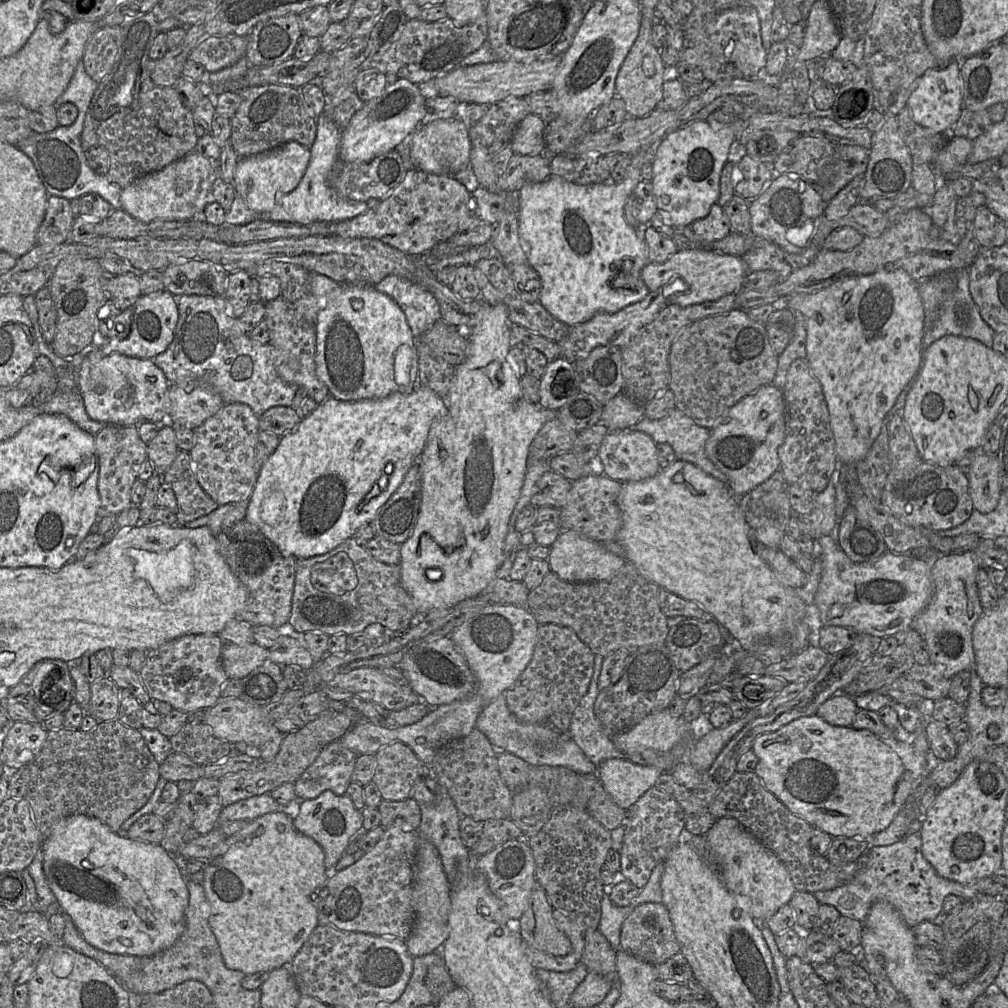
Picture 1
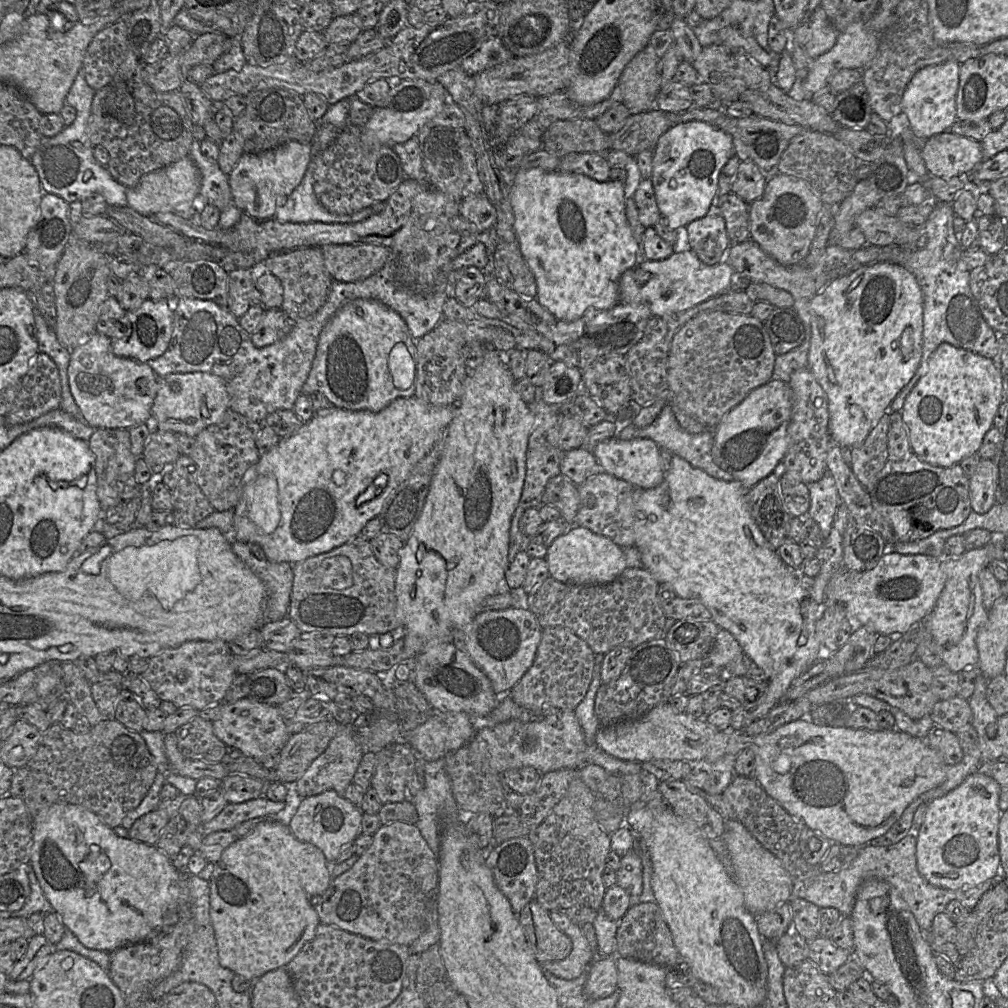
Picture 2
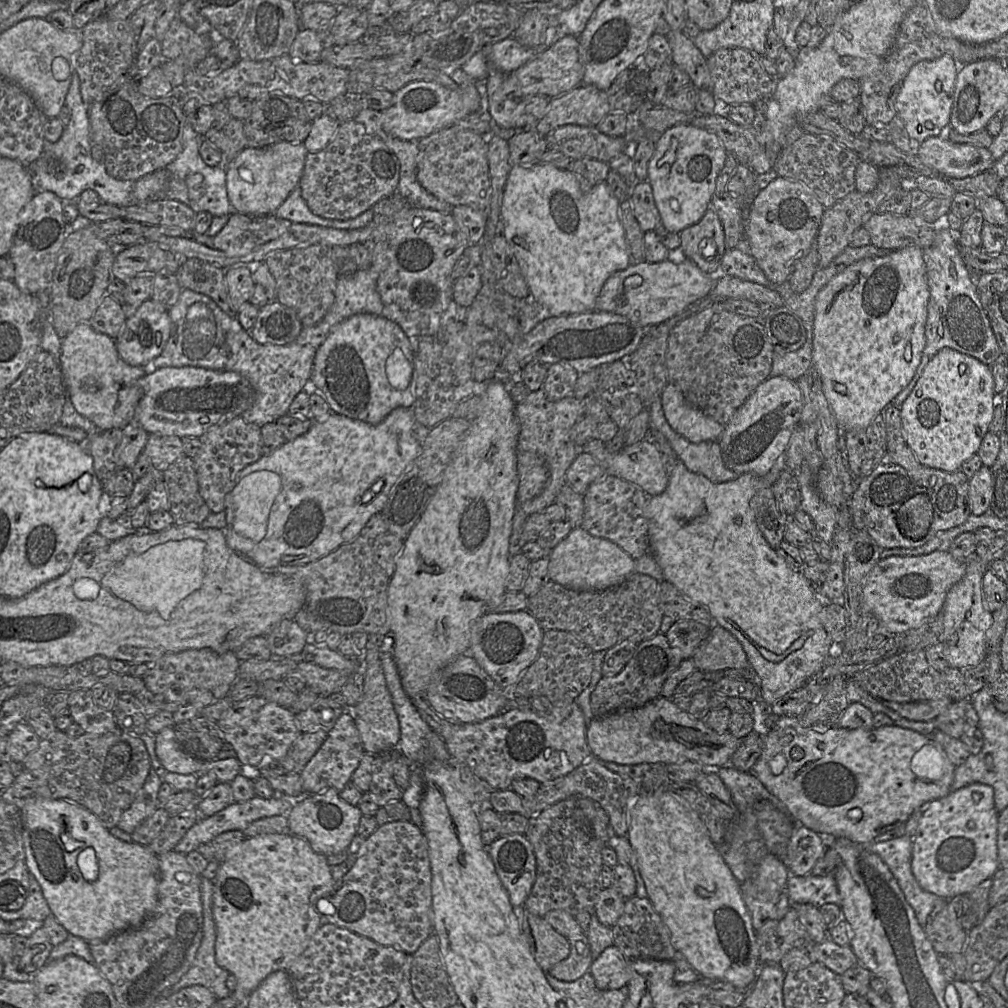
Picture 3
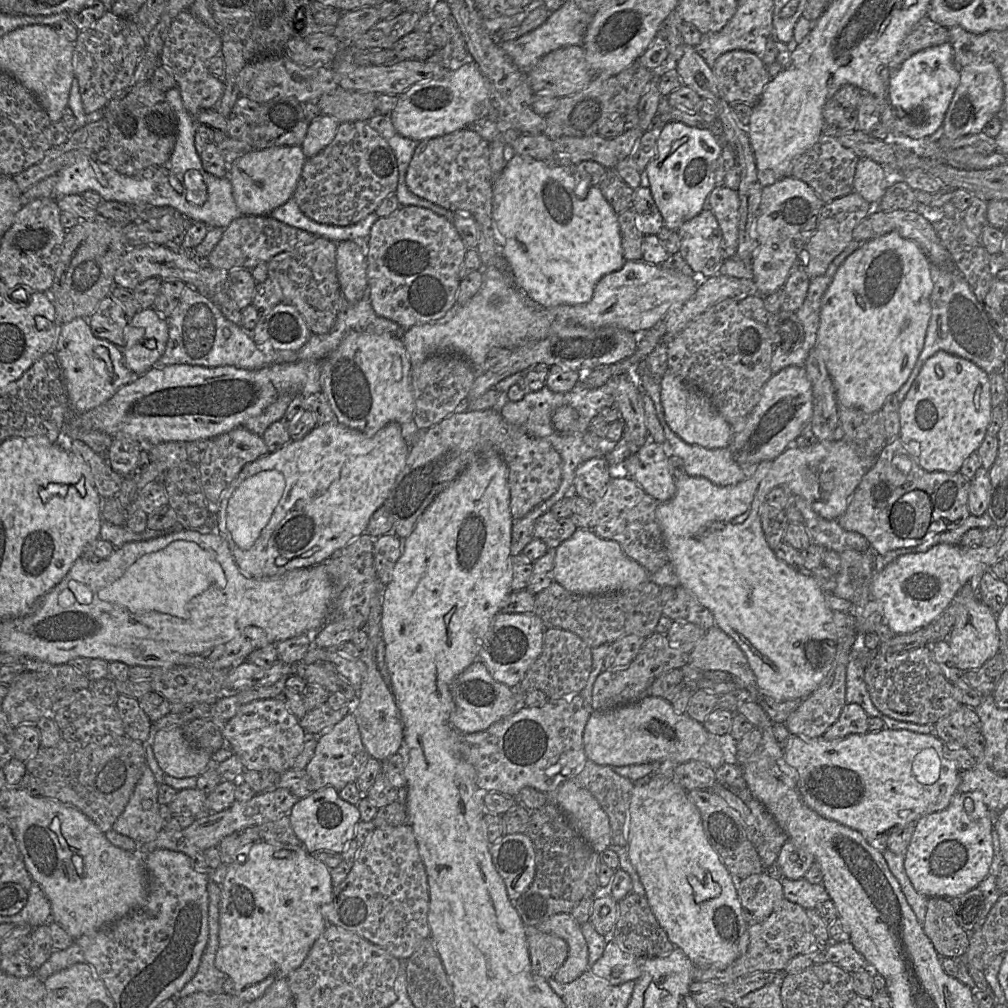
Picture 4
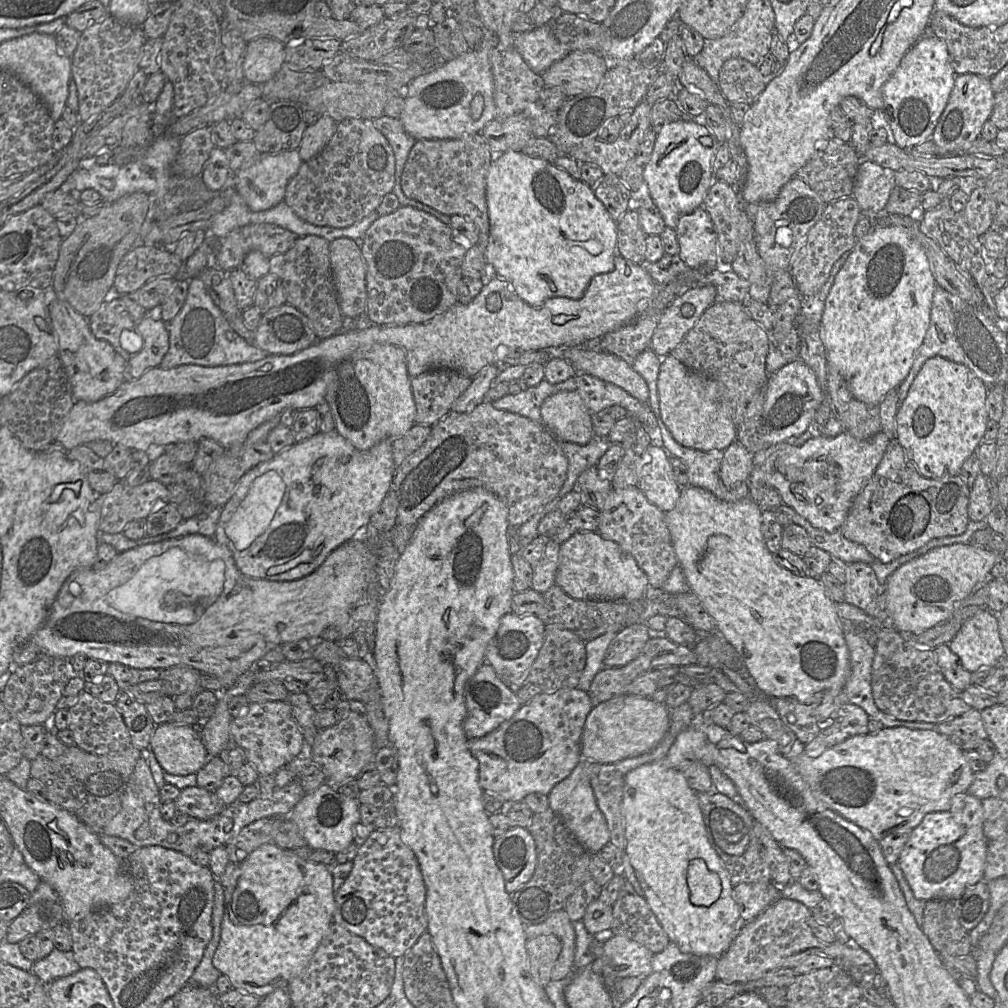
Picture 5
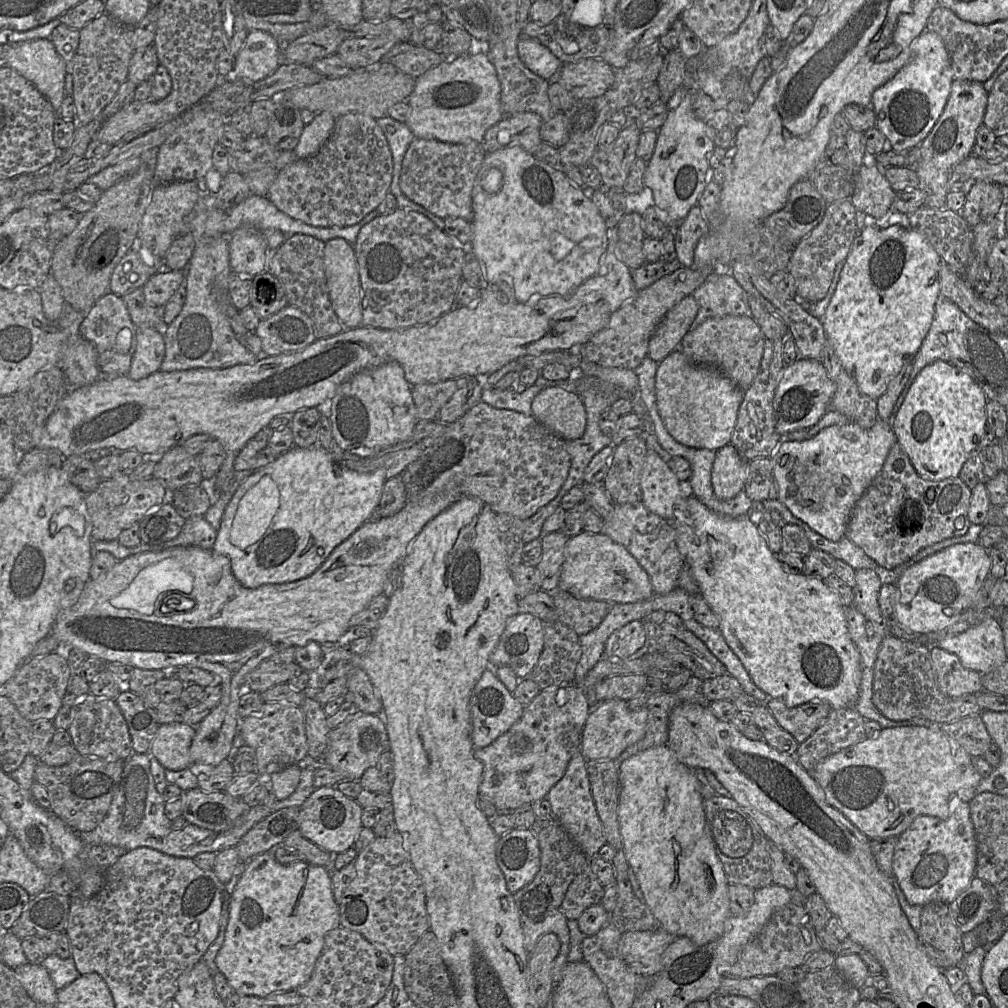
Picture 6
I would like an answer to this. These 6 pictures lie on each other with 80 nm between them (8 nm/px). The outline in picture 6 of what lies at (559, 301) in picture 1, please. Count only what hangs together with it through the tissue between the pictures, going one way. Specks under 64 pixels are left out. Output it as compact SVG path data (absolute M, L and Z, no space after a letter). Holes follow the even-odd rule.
M518 145L486 154L473 186L472 205L471 250L480 261L487 281L509 284L518 302L539 300L552 294L569 296L587 279L597 275L604 265L608 227L595 203L563 171L537 159ZM492 167L503 173L502 187L495 194L487 193L481 186L486 171Z

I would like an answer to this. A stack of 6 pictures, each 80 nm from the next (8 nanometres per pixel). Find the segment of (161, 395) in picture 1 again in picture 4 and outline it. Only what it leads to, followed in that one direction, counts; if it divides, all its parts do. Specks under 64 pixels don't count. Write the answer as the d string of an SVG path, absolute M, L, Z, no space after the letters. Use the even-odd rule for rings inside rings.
M78 317L59 326L55 351L62 370L70 408L76 414L100 406L112 398L121 387L140 376L127 368L122 352L114 344L93 335L86 318Z

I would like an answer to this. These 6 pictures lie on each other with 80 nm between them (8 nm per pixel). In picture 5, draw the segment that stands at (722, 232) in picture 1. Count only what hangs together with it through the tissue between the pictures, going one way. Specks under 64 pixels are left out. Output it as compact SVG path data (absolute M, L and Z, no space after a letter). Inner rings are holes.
M704 207L683 215L675 230L679 256L689 267L704 274L717 269L717 233Z

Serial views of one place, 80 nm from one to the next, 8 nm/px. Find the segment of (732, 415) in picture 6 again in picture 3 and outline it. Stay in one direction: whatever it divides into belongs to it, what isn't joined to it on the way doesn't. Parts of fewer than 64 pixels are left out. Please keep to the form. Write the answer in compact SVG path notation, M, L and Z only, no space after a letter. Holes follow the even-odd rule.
M667 383L660 399L669 425L688 441L718 441L721 437L724 425L692 406L674 383Z

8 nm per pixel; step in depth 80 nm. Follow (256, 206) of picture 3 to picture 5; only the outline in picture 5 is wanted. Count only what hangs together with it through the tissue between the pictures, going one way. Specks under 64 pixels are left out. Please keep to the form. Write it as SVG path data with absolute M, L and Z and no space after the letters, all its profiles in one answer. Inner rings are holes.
M298 149L262 154L253 164L234 173L231 182L252 211L268 210L284 200L287 184L302 163Z

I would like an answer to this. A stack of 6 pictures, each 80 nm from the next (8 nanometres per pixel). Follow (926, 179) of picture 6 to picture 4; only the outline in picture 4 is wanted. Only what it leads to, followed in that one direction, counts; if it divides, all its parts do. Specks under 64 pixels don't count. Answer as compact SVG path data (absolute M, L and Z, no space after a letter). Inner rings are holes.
M976 63L959 68L960 79L946 111L942 127L944 136L957 139L983 131L986 124L1003 107L1004 84L1000 68L993 63Z

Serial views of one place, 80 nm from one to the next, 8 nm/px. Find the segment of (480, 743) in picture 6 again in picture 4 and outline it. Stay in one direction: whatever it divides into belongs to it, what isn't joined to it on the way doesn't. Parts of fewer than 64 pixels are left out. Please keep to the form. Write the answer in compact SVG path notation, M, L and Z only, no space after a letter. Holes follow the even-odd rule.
M475 660L451 684L454 708L449 716L449 723L463 733L474 733L486 730L498 720L509 716L518 707L517 695L511 689L493 679L486 666Z

